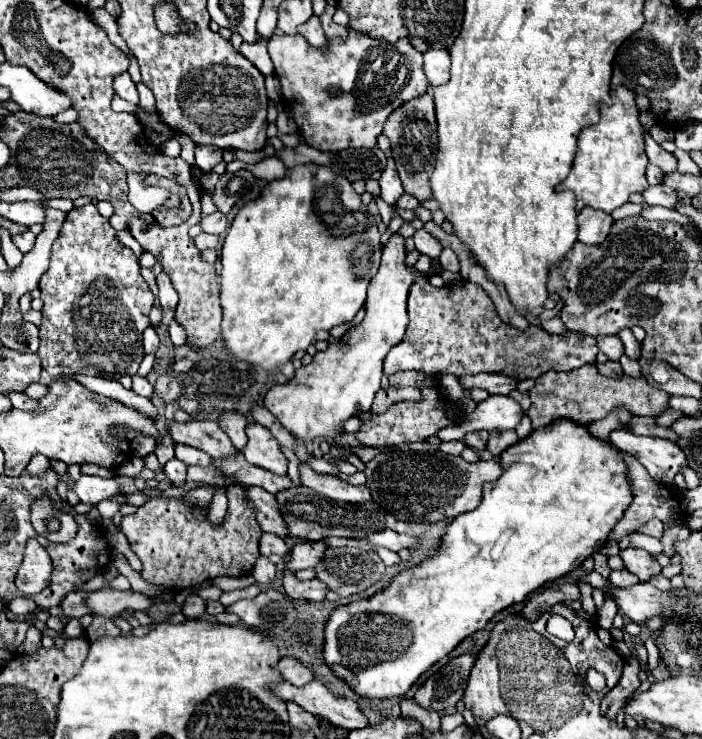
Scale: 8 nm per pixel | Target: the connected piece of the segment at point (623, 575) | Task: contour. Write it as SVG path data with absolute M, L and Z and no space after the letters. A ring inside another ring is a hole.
M622 569L622 571L612 571L612 573L610 573L610 583L612 583L614 587L628 587L628 585L638 583L638 579L636 579L630 571Z

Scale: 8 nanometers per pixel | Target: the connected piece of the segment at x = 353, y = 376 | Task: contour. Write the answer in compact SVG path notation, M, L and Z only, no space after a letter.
M392 235L384 245L380 269L368 287L366 317L362 319L362 323L352 327L342 337L342 343L330 345L326 351L316 353L310 365L296 369L296 377L290 383L272 387L264 397L264 407L274 413L282 427L296 439L294 455L300 459L300 465L308 465L316 473L334 477L340 475L338 467L332 467L332 463L326 459L318 459L308 451L308 447L314 441L334 439L342 435L342 425L346 419L370 411L374 395L380 389L384 357L396 343L400 343L400 337L404 337L404 329L408 325L406 297L414 277L431 276L440 272L438 266L432 266L427 273L416 271L414 267L406 267L404 255L404 239L400 235Z

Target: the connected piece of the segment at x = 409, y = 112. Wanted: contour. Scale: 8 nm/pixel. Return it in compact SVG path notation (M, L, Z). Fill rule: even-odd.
M424 93L416 99L400 105L384 123L382 131L392 143L392 159L396 161L398 175L402 179L404 191L414 195L420 203L432 197L428 177L434 169L436 153L438 153L438 135L436 135L436 115L434 115L434 97Z

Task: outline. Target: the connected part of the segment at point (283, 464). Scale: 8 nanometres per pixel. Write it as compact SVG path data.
M250 423L246 427L246 435L248 443L242 449L246 461L256 467L268 469L276 475L286 475L288 459L282 455L278 441L268 433L268 429L264 429L258 423Z

